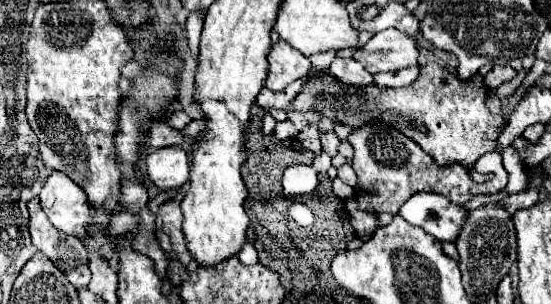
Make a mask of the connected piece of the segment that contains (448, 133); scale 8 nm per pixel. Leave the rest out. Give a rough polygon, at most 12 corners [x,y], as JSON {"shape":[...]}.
{"shape":[[420,67],[416,85],[312,73],[290,107],[386,123],[438,165],[494,151],[502,117],[480,73]]}

